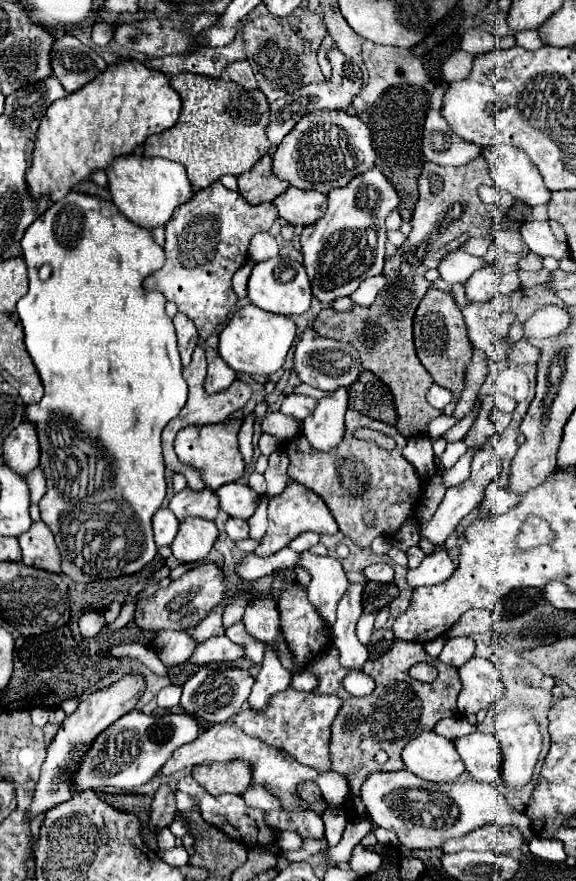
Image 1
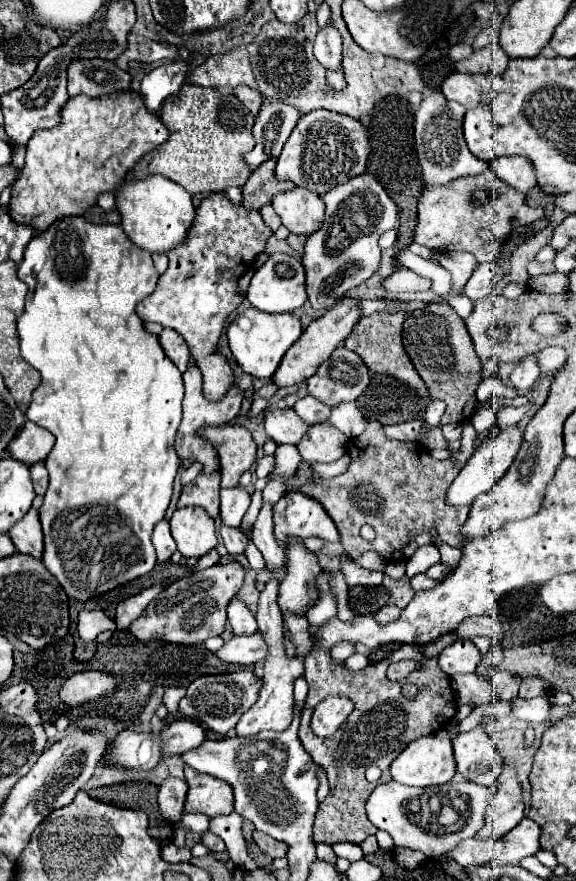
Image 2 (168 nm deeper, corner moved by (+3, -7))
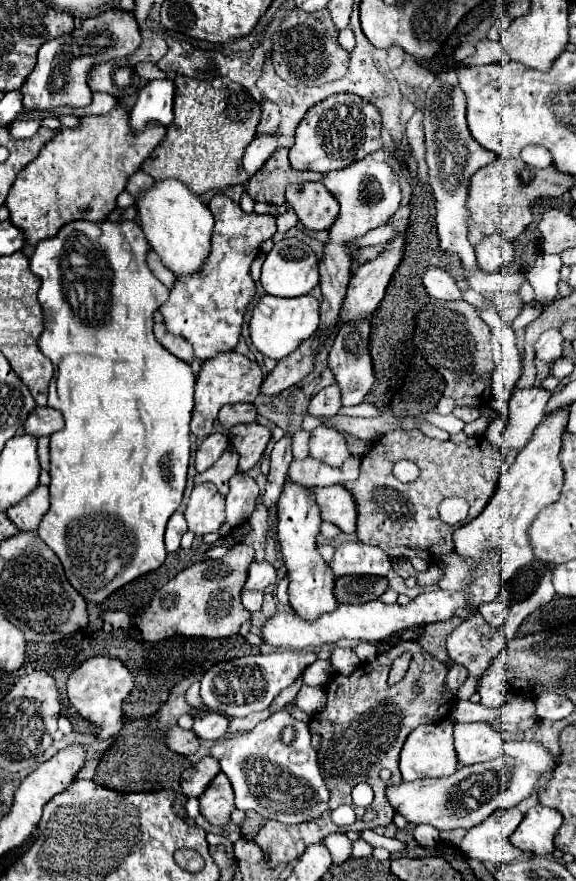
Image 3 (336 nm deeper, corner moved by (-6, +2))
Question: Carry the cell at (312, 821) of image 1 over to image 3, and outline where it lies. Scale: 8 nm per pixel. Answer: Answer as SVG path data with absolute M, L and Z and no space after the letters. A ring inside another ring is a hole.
M329 834L323 844L333 856L333 864L341 864L351 856L351 840L345 834Z

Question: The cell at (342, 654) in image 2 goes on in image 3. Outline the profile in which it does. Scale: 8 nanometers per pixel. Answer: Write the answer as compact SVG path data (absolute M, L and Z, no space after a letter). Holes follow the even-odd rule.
M339 648L331 650L331 664L337 674L351 674L359 666L359 658L353 648Z

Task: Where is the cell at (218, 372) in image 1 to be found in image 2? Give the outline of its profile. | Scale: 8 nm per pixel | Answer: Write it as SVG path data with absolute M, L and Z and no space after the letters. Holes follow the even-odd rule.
M226 193L208 195L196 209L196 219L188 233L188 241L168 253L170 265L158 279L156 291L136 307L140 319L160 323L162 327L174 329L184 337L192 359L196 359L196 367L204 375L204 395L210 401L222 399L234 383L227 359L218 353L218 341L226 317L244 299L238 293L236 281L254 263L256 255L264 251L270 235L274 235L274 231L266 227L258 211L232 205Z

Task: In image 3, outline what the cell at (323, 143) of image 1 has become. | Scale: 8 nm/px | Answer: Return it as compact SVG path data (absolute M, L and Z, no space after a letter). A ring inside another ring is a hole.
M335 94L329 96L325 102L307 110L307 114L303 116L303 120L295 130L295 146L289 150L289 162L295 170L313 170L323 176L333 170L343 170L355 164L357 160L363 160L365 156L377 152L383 146L379 132L381 132L381 114L371 102L361 100L353 94Z

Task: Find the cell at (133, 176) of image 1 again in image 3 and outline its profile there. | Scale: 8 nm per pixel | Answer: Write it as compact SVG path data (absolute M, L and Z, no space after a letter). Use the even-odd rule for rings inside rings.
M175 178L153 182L153 186L137 198L137 212L145 238L175 276L191 274L205 262L213 232L213 214L197 194L189 192L185 182Z

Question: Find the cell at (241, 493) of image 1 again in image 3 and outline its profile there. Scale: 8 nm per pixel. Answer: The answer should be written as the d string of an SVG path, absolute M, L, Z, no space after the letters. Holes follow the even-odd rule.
M237 472L231 482L229 482L229 494L227 494L227 522L231 526L239 526L241 522L249 520L251 512L255 510L255 498L259 496L257 482L243 474Z

